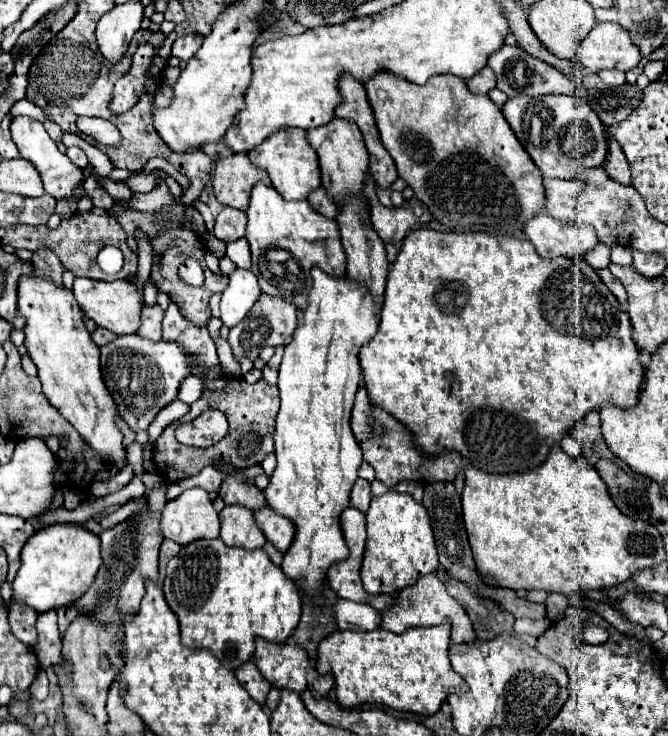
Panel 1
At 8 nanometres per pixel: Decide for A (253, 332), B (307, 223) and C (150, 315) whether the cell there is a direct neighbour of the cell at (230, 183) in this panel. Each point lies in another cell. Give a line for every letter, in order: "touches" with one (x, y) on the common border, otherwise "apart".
A: apart
B: touches (252, 188)
C: apart

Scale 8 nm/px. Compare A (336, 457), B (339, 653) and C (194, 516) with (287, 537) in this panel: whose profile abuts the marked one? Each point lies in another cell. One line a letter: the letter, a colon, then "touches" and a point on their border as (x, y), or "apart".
A: touches (286, 517)
B: apart
C: apart

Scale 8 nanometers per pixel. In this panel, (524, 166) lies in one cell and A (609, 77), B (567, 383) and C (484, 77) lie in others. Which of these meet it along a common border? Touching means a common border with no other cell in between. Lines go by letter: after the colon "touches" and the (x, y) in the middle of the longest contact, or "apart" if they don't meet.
A: apart
B: touches (457, 230)
C: touches (471, 91)

